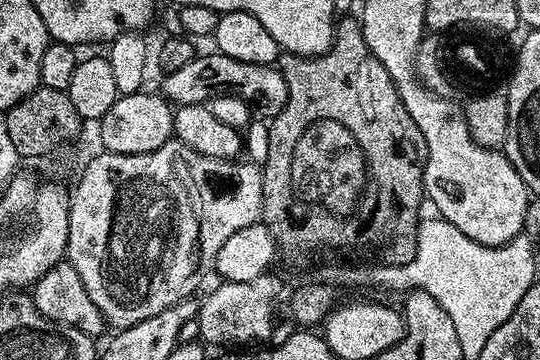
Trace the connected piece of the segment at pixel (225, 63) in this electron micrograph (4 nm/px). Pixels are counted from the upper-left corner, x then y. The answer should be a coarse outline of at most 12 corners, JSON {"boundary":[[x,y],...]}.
{"boundary":[[211,51],[165,73],[171,105],[200,104],[219,88],[262,118],[280,114],[288,86],[277,67]]}

